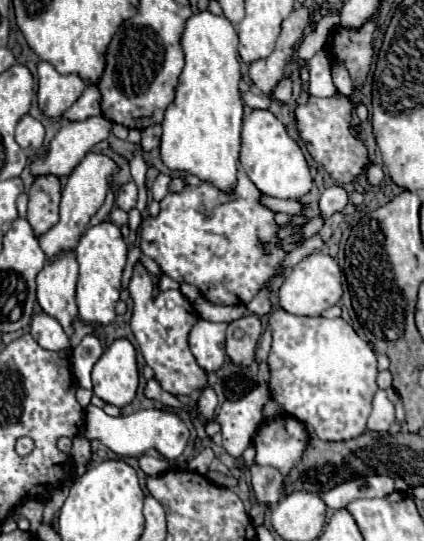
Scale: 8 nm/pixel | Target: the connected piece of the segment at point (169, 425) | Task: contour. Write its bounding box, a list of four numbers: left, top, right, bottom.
[84,407,190,459]

